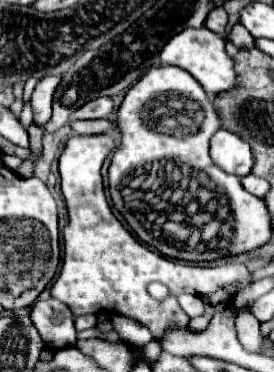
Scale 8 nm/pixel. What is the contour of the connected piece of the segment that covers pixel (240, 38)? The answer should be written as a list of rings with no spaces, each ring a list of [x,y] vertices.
[[[234,24],[230,34],[228,34],[228,42],[232,42],[238,48],[250,48],[254,46],[254,38],[250,36],[250,32],[242,26],[242,24]]]

